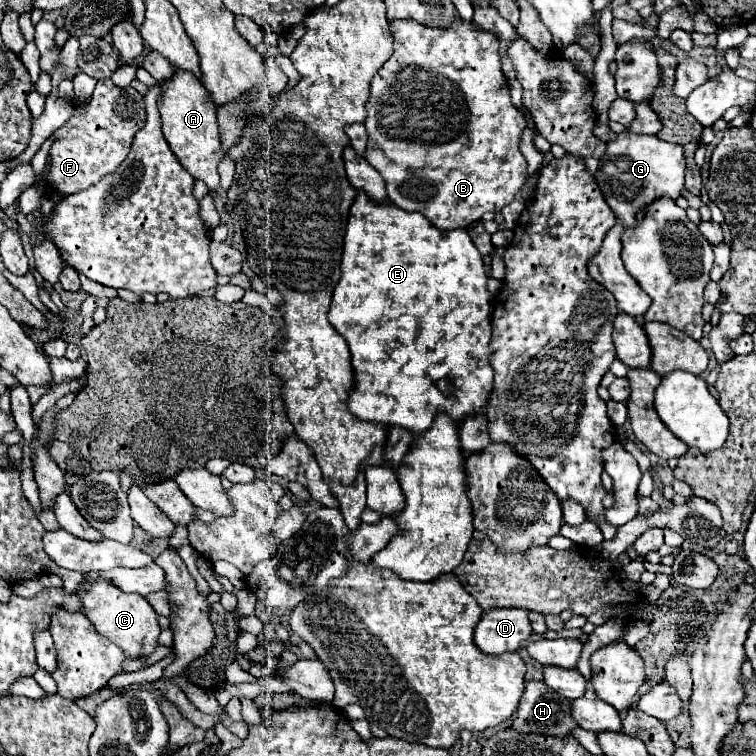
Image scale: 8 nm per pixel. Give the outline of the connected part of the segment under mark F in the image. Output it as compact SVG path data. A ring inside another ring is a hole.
M103 78L97 82L91 104L83 108L75 108L75 116L55 130L55 142L49 152L49 172L47 172L47 182L51 188L59 190L61 194L75 194L81 190L87 190L89 186L97 184L105 174L111 174L117 170L117 166L127 158L131 150L131 142L137 130L145 126L145 100L135 88L117 88L109 78Z

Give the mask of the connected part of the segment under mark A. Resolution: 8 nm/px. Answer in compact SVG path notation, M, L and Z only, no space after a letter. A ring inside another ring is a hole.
M175 72L171 80L161 84L161 96L157 102L161 122L163 122L163 136L169 142L173 154L181 162L181 166L195 176L195 180L203 180L207 188L213 192L219 186L219 172L217 164L223 160L223 144L219 136L219 124L217 124L217 106L213 106L213 100L209 98L209 92L199 84L191 72Z

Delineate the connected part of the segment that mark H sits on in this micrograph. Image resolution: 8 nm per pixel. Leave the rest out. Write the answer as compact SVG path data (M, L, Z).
M531 680L511 726L521 734L535 732L553 738L565 738L577 728L577 722L573 720L569 700L557 696L557 692L543 684L543 680Z

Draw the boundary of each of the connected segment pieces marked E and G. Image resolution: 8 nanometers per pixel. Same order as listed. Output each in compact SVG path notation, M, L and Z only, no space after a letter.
M363 192L355 198L351 210L349 210L349 224L345 232L345 246L343 246L343 258L341 258L341 280L335 286L333 292L333 302L329 308L329 322L333 328L347 340L349 352L351 352L351 366L353 366L353 388L347 392L347 408L351 416L365 420L365 422L375 422L383 426L401 426L409 430L413 436L423 434L425 430L431 428L435 416L439 412L445 412L455 420L455 424L463 424L463 420L481 414L483 408L487 406L489 392L493 388L493 368L491 368L491 314L493 314L493 304L491 304L491 294L487 290L487 276L483 268L483 258L479 250L475 248L473 240L469 238L467 230L457 228L451 232L441 232L435 228L421 212L407 212L391 202L375 204L369 200Z
M627 130L607 144L607 152L599 160L599 168L595 172L595 180L603 192L605 202L623 226L637 224L637 214L661 196L677 200L683 192L683 178L685 156L681 144L669 144L657 136L643 136Z

